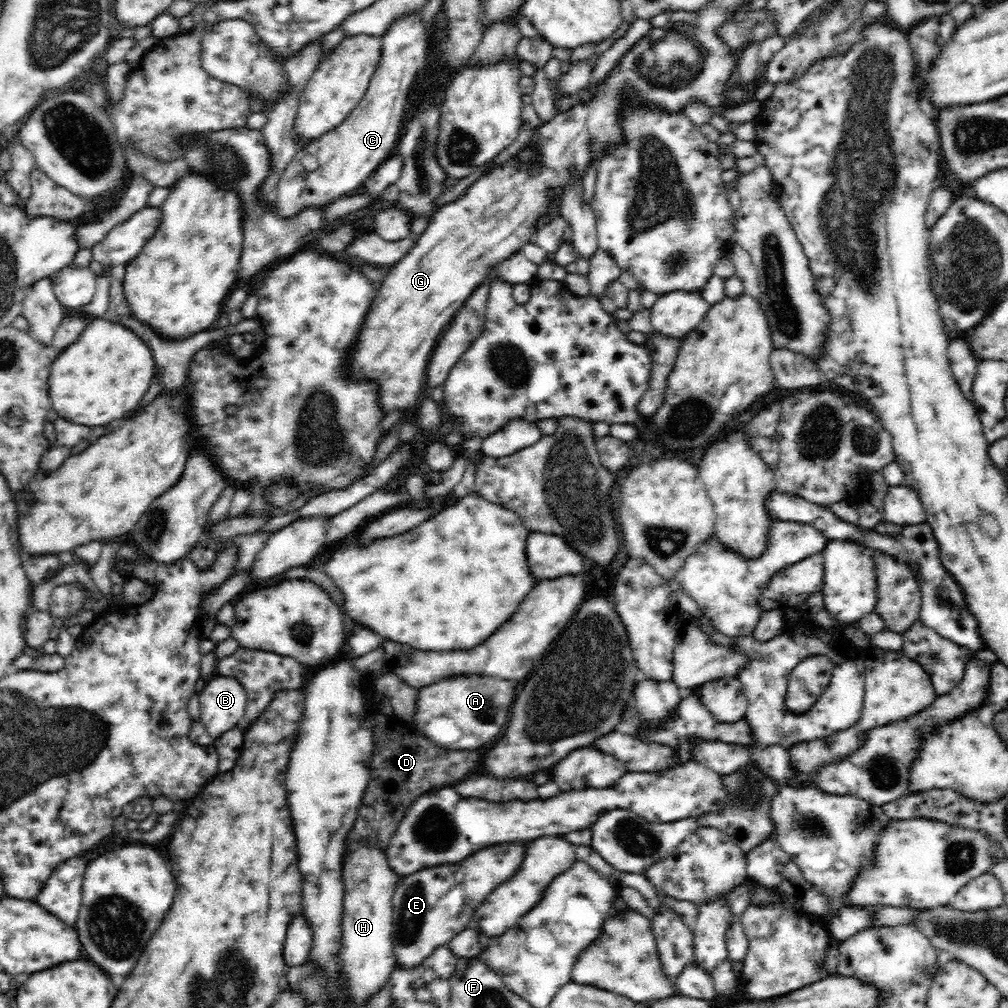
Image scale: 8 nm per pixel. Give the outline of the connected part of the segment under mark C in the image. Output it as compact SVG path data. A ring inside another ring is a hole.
M423 10L398 16L378 37L381 55L362 100L336 128L300 148L282 171L275 195L280 215L291 215L310 205L330 204L359 191L364 180L377 170L378 164L395 152L403 133L407 95L428 64L430 32L423 20Z

